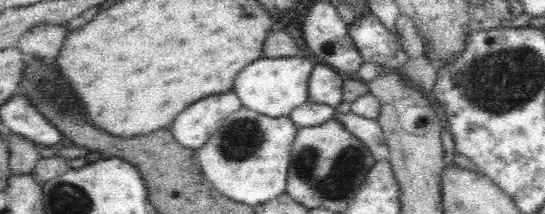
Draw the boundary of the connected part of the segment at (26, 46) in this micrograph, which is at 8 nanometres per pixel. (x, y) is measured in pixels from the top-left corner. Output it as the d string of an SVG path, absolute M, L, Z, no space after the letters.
M41 24L33 26L29 31L23 33L18 44L22 55L33 55L37 59L53 58L61 51L63 39L67 37L65 25Z

